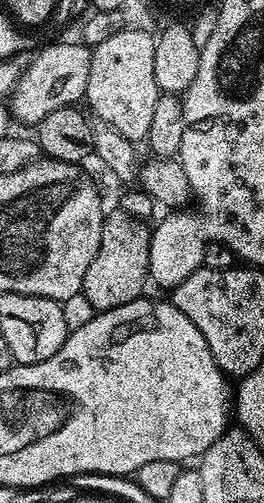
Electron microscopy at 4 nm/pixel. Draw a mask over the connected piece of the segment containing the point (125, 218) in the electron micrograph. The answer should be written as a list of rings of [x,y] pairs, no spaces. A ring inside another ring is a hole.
[[[114,209],[105,216],[102,227],[102,241],[99,243],[98,253],[90,266],[86,269],[86,276],[83,278],[83,294],[95,312],[109,311],[117,308],[118,305],[128,304],[130,301],[139,298],[143,294],[143,287],[148,283],[149,253],[151,228],[147,222],[136,219],[122,210]]]

